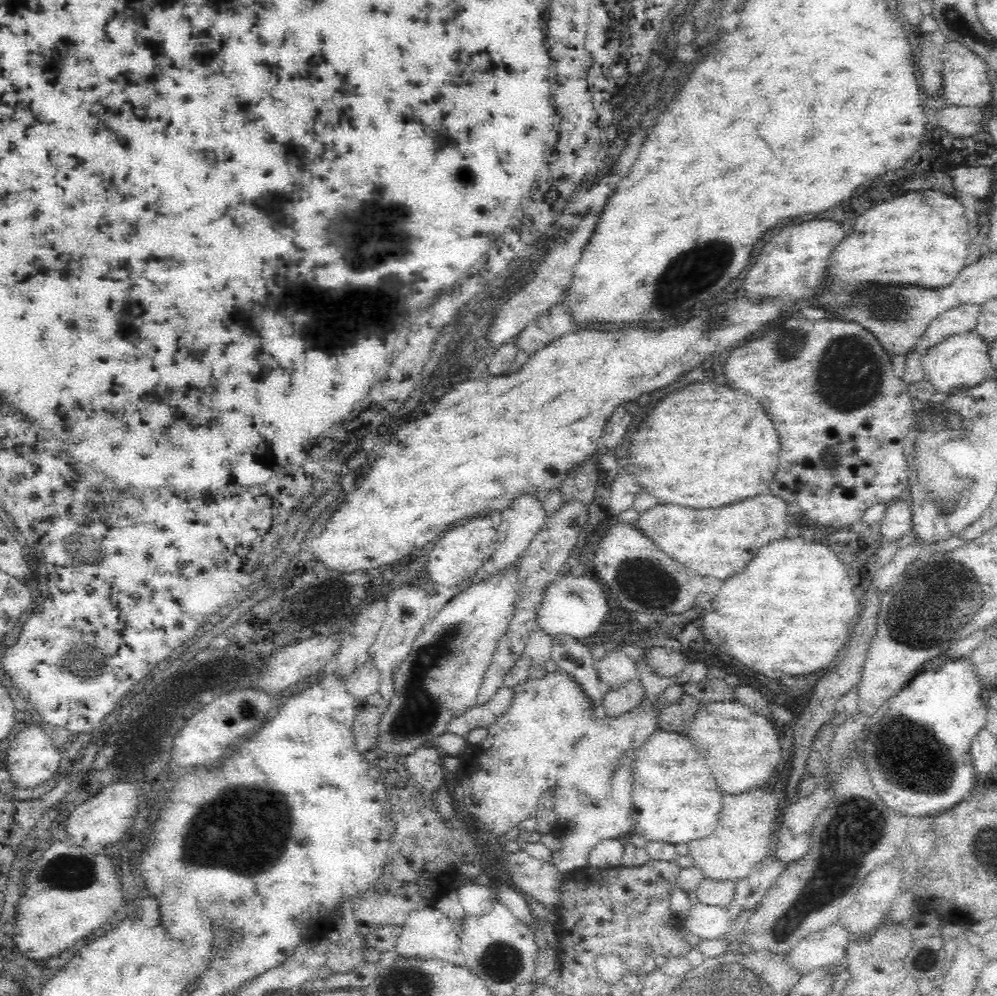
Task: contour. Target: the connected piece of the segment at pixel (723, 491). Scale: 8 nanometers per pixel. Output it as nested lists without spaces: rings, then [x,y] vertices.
[[[716,382],[690,384],[656,404],[648,418],[632,436],[627,468],[636,468],[640,484],[656,496],[660,504],[678,504],[684,508],[720,508],[740,502],[760,492],[770,493],[770,484],[778,470],[780,438],[762,406],[748,394],[720,386]]]

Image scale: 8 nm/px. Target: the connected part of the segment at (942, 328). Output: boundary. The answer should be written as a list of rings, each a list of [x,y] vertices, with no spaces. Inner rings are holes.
[[[962,303],[942,312],[928,325],[923,337],[925,346],[934,346],[954,333],[967,333],[977,328],[981,304]]]

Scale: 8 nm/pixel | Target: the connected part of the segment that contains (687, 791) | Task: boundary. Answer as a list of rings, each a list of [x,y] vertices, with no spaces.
[[[662,730],[654,732],[654,736],[640,746],[632,774],[632,832],[638,832],[647,842],[689,843],[708,836],[718,826],[722,792],[710,776],[706,760],[694,750],[686,736]]]

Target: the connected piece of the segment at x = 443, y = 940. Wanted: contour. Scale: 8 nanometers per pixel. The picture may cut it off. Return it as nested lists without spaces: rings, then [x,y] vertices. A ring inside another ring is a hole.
[[[434,907],[412,911],[400,927],[401,933],[394,949],[403,957],[420,957],[424,960],[436,958],[466,966],[458,935],[458,926],[459,923]]]

